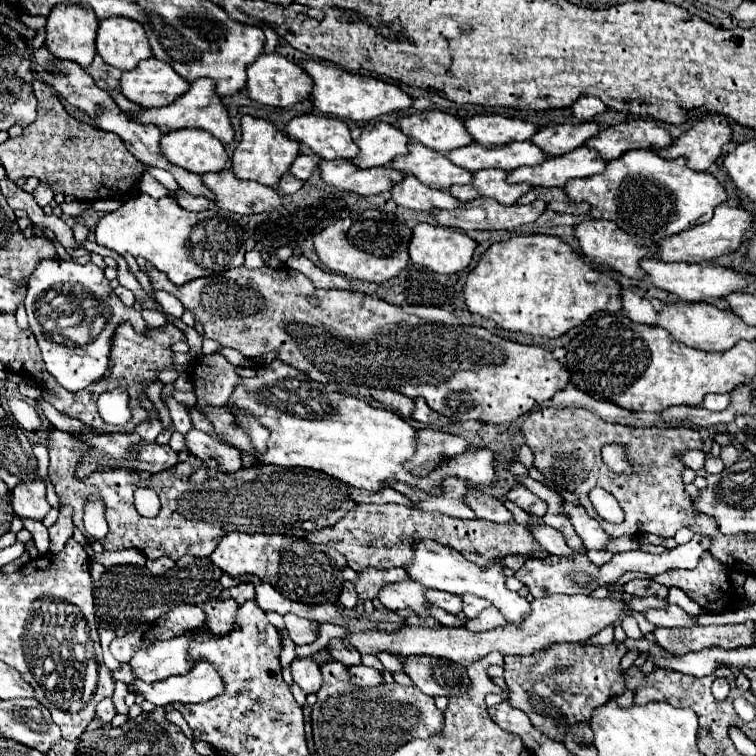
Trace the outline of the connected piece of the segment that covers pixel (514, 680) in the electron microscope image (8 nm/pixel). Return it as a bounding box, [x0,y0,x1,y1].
[504,641,626,743]

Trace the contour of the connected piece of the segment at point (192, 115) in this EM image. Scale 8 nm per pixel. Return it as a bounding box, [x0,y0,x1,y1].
[134,79,234,143]

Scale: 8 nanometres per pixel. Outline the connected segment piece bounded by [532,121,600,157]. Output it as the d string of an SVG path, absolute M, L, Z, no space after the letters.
M578 123L578 125L554 125L554 127L542 127L540 133L532 137L536 145L546 149L548 155L558 157L564 153L570 153L572 149L582 147L590 137L598 133L598 123Z

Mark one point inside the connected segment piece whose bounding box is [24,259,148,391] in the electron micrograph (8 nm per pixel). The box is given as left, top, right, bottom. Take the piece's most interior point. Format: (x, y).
(72, 310)

